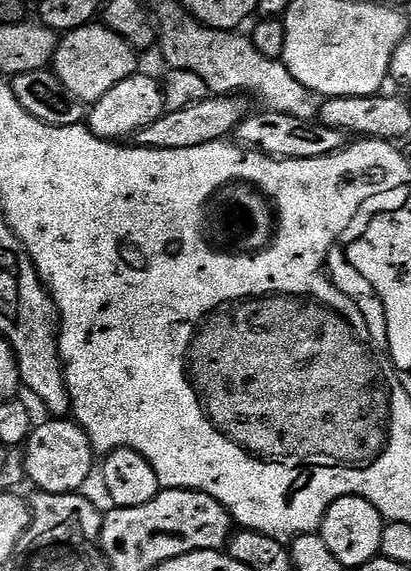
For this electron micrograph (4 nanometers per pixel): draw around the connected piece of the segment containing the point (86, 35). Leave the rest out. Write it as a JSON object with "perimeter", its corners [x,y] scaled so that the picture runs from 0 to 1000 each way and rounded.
{"perimeter":[[[221,40],[175,51],[144,70],[131,88],[127,119],[146,145],[185,166],[185,173],[226,180],[241,177],[282,145],[302,145],[324,128],[338,126],[338,95],[326,81],[314,79],[292,61],[260,51],[255,42]]]}

